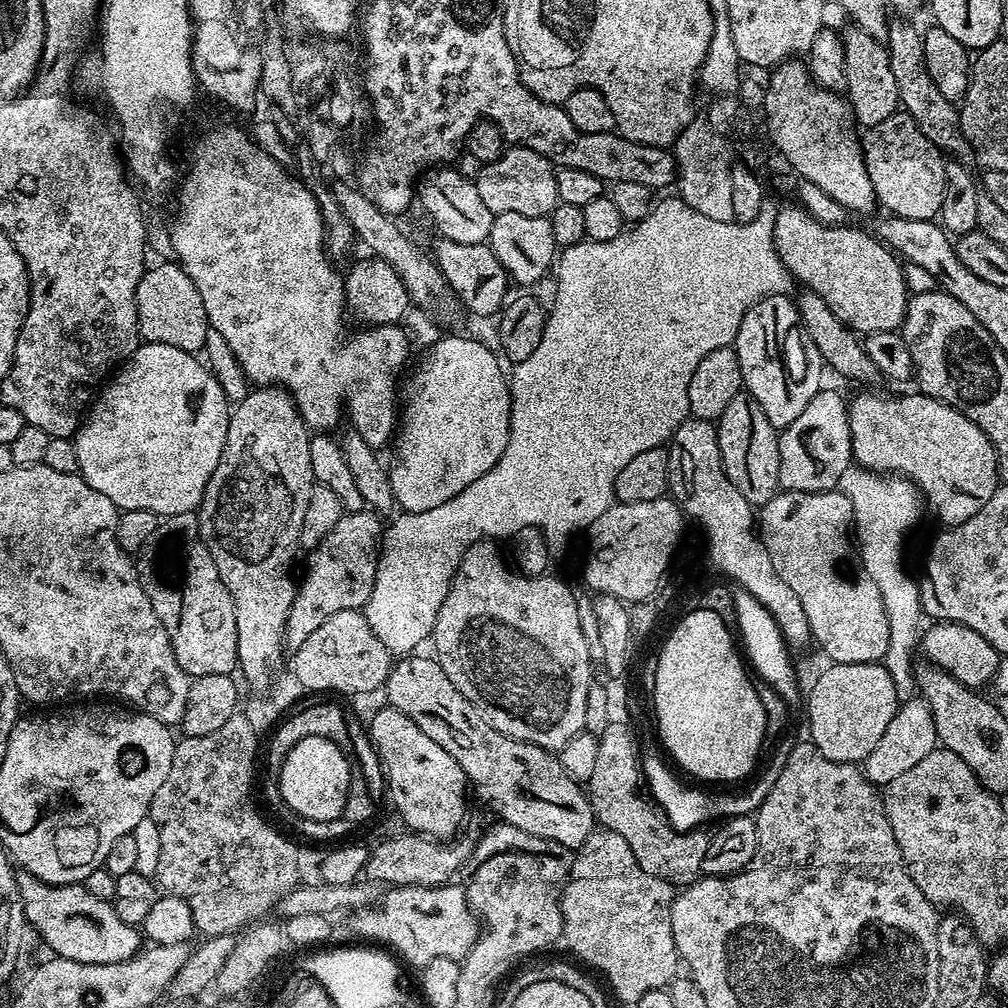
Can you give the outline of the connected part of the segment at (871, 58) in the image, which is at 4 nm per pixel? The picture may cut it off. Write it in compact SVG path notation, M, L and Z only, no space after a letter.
M855 26L843 29L842 39L846 56L846 99L852 108L855 123L867 130L878 126L878 122L886 122L886 118L890 118L900 108L898 82L894 82L888 50L881 41Z

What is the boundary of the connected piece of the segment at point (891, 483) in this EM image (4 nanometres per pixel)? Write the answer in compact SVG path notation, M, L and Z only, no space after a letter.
M859 466L848 467L846 474L842 474L838 488L848 495L852 503L854 536L858 541L860 564L868 575L867 583L874 589L888 619L890 642L887 659L900 660L914 648L914 641L921 627L920 620L922 621L920 592L900 565L904 535L915 526L916 519L920 516L922 493L917 485L902 476L869 472L867 468Z

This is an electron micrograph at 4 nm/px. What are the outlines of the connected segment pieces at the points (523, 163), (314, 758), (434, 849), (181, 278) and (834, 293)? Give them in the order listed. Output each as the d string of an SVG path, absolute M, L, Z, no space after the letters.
M509 147L494 162L479 169L480 177L474 183L482 202L490 206L493 214L530 214L531 216L551 216L560 199L556 185L556 168L547 156L529 148Z
M302 738L286 755L278 775L284 808L302 819L330 822L343 817L351 784L351 766L346 752L326 738Z
M419 834L392 836L384 840L368 853L364 867L364 876L380 886L399 886L401 884L421 884L434 887L436 884L447 884L460 867L469 863L474 847L473 841L453 838L441 842Z
M179 263L156 264L145 271L136 287L136 313L140 327L141 341L162 346L178 346L178 350L186 350L200 354L204 343L210 337L210 325L206 306L202 306L202 294L198 294L198 286L190 282Z
M795 207L779 209L774 222L774 246L788 273L799 283L801 280L807 291L823 298L826 306L830 306L830 310L834 310L834 314L838 314L838 318L842 318L842 322L853 332L867 334L878 330L897 331L904 323L904 311L910 299L901 261L871 231L826 224L823 220L817 220L807 208Z

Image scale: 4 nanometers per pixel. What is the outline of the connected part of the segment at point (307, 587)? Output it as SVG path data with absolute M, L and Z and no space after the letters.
M371 510L349 512L338 522L327 538L315 545L316 549L308 556L308 565L304 568L304 581L298 584L292 609L288 612L288 630L286 640L293 649L298 649L338 610L360 610L370 598L376 563L380 560L380 549L384 546L386 524L377 513Z

